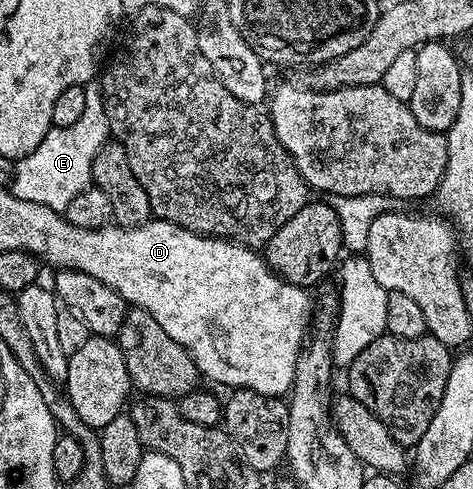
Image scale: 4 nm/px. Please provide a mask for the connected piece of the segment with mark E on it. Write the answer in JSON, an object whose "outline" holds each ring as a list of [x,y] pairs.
{"outline":[[[98,84],[92,85],[85,87],[86,103],[83,115],[68,127],[51,125],[44,140],[40,140],[36,149],[25,157],[27,160],[36,162],[36,180],[40,178],[40,192],[42,188],[46,188],[46,184],[48,184],[48,190],[52,192],[50,196],[44,196],[44,200],[38,202],[59,212],[65,211],[71,205],[68,196],[77,196],[83,186],[91,181],[93,161],[108,140],[106,110],[102,107],[102,102],[104,103],[102,87]]]}

